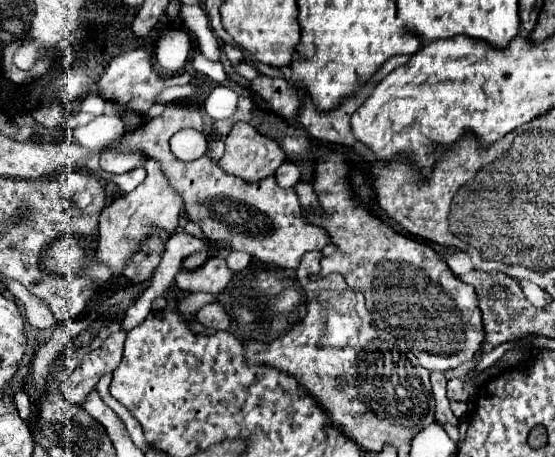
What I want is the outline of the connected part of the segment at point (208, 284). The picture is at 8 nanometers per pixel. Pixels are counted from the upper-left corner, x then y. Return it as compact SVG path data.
M209 257L201 267L187 271L181 269L175 277L175 283L183 291L199 291L199 293L219 293L225 289L225 285L231 281L233 271L227 267L227 263L219 257Z

